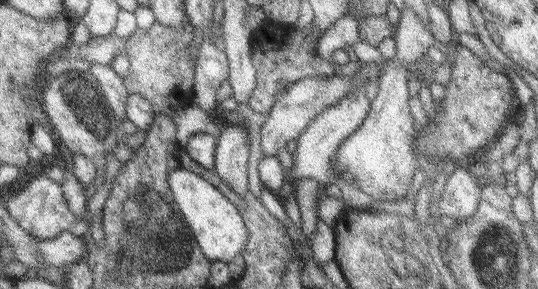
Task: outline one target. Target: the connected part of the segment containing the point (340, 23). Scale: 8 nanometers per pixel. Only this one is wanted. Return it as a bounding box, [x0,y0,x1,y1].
[316,16,358,75]

